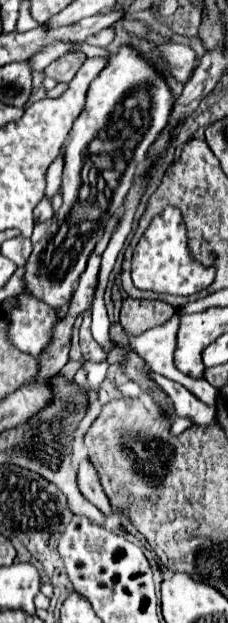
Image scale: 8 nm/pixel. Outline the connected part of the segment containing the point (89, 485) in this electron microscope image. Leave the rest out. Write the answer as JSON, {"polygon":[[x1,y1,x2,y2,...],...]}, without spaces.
{"polygon":[[85,458,81,464,79,464,79,472,77,472,77,484,79,484,79,490,81,494,91,502,95,504,105,516,111,516,115,514,107,494,103,492,101,484,99,484,99,478,97,478,97,472,95,468,89,464,89,460]]}

